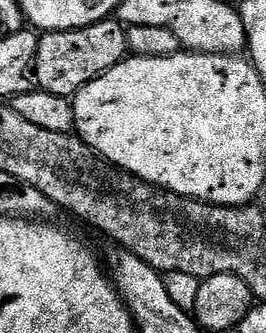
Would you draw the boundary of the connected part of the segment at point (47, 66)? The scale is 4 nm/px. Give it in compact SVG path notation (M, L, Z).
M114 19L97 21L86 29L43 32L38 57L36 53L37 84L52 95L73 98L88 83L126 60L130 48L127 32L127 26Z

